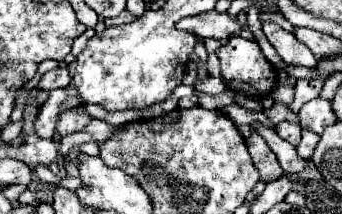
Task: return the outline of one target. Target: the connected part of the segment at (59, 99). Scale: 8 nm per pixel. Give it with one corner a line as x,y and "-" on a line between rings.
71,86
61,88
61,90
49,90
49,98
41,106
41,112
35,120
35,130
41,138
51,138
55,134
55,124
57,124
61,110
63,110
63,104
67,100
71,100
73,96
75,96
75,90

